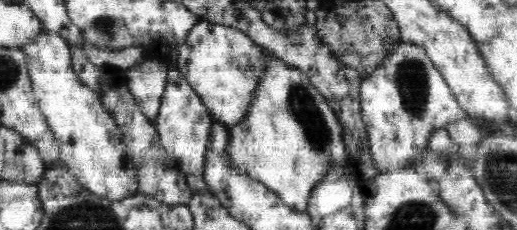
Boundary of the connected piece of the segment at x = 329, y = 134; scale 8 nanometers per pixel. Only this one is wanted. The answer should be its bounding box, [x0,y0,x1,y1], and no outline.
[223,45,346,212]

